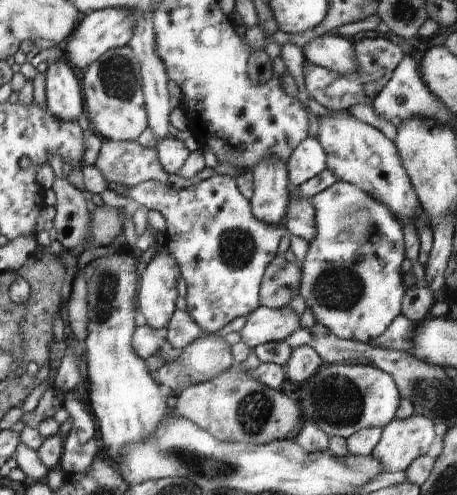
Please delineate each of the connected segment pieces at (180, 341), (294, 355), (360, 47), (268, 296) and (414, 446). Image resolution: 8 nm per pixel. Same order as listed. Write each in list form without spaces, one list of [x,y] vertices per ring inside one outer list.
[[[175,309],[172,318],[168,320],[168,324],[165,327],[168,331],[168,336],[165,340],[168,340],[170,346],[176,348],[176,350],[186,348],[194,340],[208,335],[204,334],[204,330],[198,328],[198,324],[194,322],[188,312],[179,309]]]
[[[302,345],[291,349],[291,355],[284,365],[284,370],[288,379],[302,384],[320,368],[320,365],[324,365],[320,355],[312,348]]]
[[[363,37],[354,42],[354,54],[359,62],[358,70],[354,74],[338,74],[323,66],[316,66],[306,61],[304,67],[304,86],[309,96],[328,110],[349,111],[356,104],[373,106],[375,98],[379,96],[394,76],[396,68],[404,58],[402,49],[389,39],[382,37]]]
[[[283,253],[268,264],[259,290],[259,302],[264,307],[274,309],[289,306],[290,300],[299,294],[301,267],[289,262]]]
[[[413,415],[384,426],[381,438],[370,456],[379,458],[384,472],[407,470],[416,458],[430,452],[441,428],[431,417]]]

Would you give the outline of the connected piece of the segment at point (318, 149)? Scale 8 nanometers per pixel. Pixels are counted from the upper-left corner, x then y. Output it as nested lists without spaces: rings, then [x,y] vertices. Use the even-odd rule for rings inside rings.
[[[307,137],[288,158],[287,170],[291,184],[298,188],[327,168],[327,151],[317,138]]]

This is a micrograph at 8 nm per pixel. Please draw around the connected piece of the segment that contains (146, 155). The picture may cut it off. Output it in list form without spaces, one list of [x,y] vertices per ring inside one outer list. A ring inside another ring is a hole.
[[[103,139],[98,158],[93,164],[108,182],[122,184],[122,186],[138,186],[144,181],[155,180],[156,182],[166,182],[167,171],[163,169],[159,161],[158,151],[155,148],[144,148],[136,140],[114,141]]]

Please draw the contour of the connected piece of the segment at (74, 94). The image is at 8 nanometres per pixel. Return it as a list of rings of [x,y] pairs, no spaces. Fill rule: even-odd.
[[[64,59],[52,62],[46,72],[46,106],[56,118],[64,119],[64,122],[70,120],[80,121],[84,118],[84,110],[86,110],[86,99],[82,97],[82,88],[80,82],[74,74],[73,67]]]

